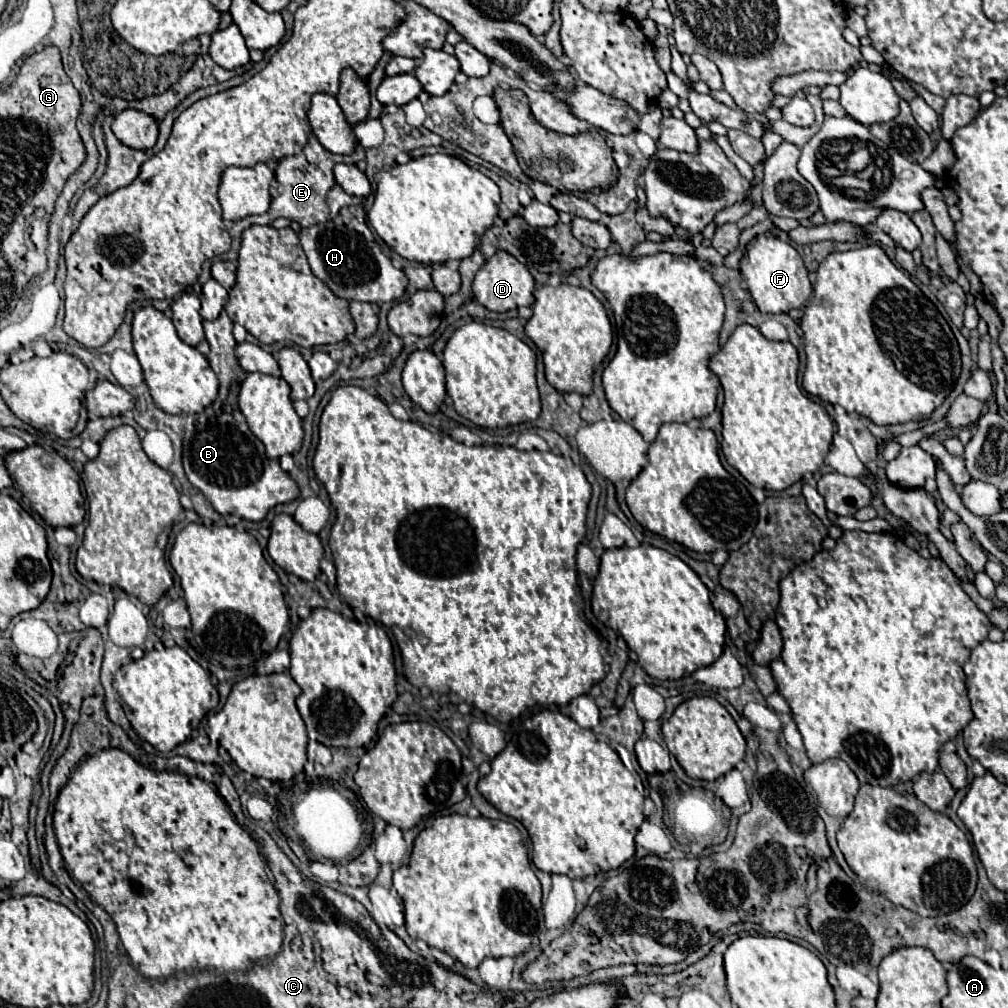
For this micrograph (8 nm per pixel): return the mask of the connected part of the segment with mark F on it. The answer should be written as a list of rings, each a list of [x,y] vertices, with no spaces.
[[[759,234],[755,236],[749,244],[747,244],[747,252],[741,260],[741,274],[743,274],[743,280],[747,282],[747,288],[757,304],[757,308],[765,314],[779,314],[779,312],[789,312],[793,308],[801,308],[805,306],[805,302],[811,298],[813,294],[813,288],[811,288],[811,282],[809,282],[809,272],[799,256],[799,252],[775,238],[775,236],[765,236],[765,234]]]

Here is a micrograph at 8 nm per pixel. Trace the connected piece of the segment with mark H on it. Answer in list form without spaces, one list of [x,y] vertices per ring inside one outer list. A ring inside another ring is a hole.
[[[333,222],[325,224],[313,224],[309,228],[299,230],[299,240],[305,250],[305,256],[309,260],[311,272],[329,286],[329,290],[351,302],[399,302],[407,288],[407,276],[393,268],[391,260],[381,252],[381,248],[375,242],[367,242],[361,234],[355,230],[349,230],[345,226],[335,226]]]

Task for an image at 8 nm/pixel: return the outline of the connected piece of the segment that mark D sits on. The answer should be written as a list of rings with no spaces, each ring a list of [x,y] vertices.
[[[497,250],[477,272],[475,282],[473,282],[473,298],[483,304],[485,308],[493,310],[493,312],[507,312],[507,310],[515,310],[519,306],[533,306],[535,296],[535,280],[531,276],[531,272],[509,252]]]

